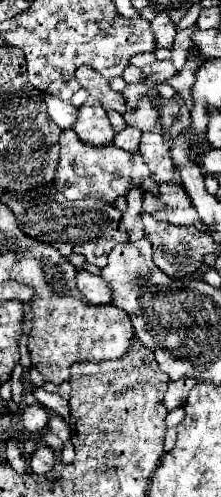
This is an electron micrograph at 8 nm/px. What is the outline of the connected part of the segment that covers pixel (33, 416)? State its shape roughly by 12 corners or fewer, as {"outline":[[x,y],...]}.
{"outline":[[38,406],[24,410],[24,428],[30,434],[42,432],[48,414]]}

